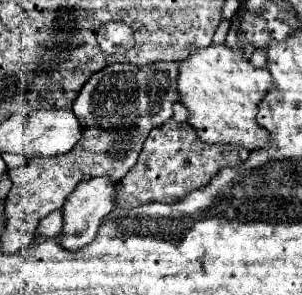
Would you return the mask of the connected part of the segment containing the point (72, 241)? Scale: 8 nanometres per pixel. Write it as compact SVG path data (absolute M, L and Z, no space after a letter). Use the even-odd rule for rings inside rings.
M95 177L75 187L75 191L67 197L63 205L63 221L65 221L63 237L61 237L63 247L69 247L71 251L75 251L93 241L103 217L107 217L115 207L115 187L117 187L117 181L111 181L109 177Z

